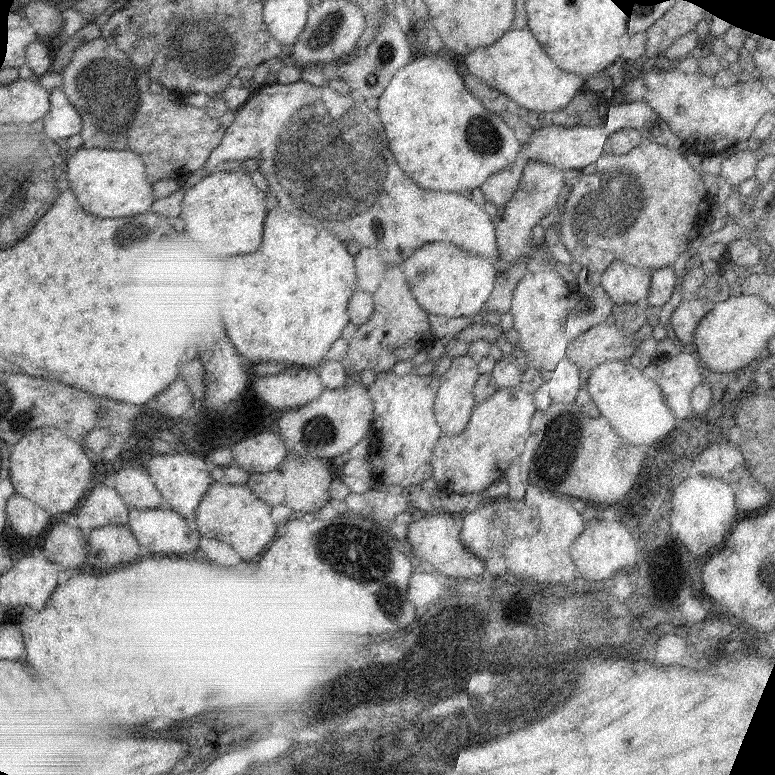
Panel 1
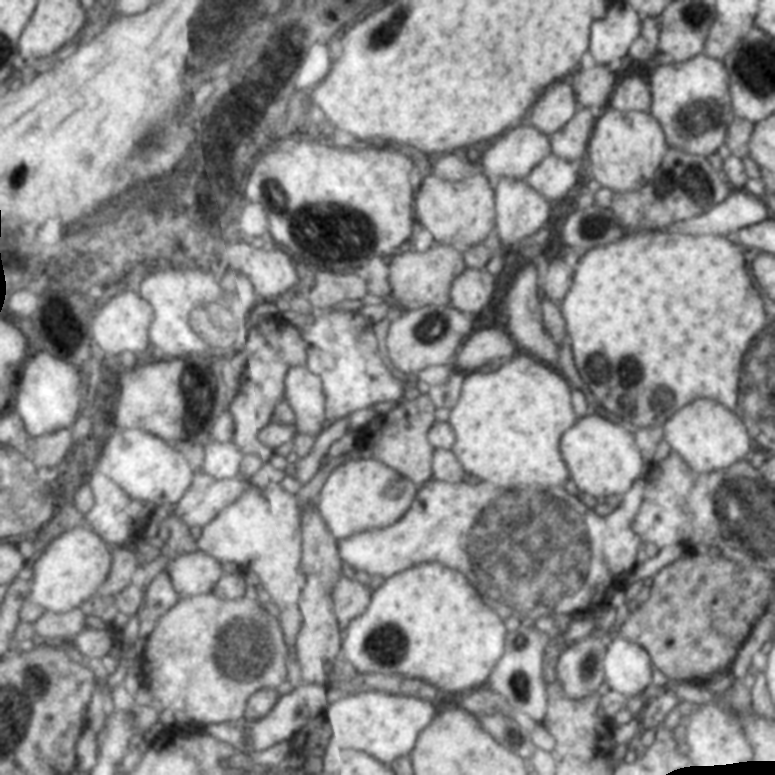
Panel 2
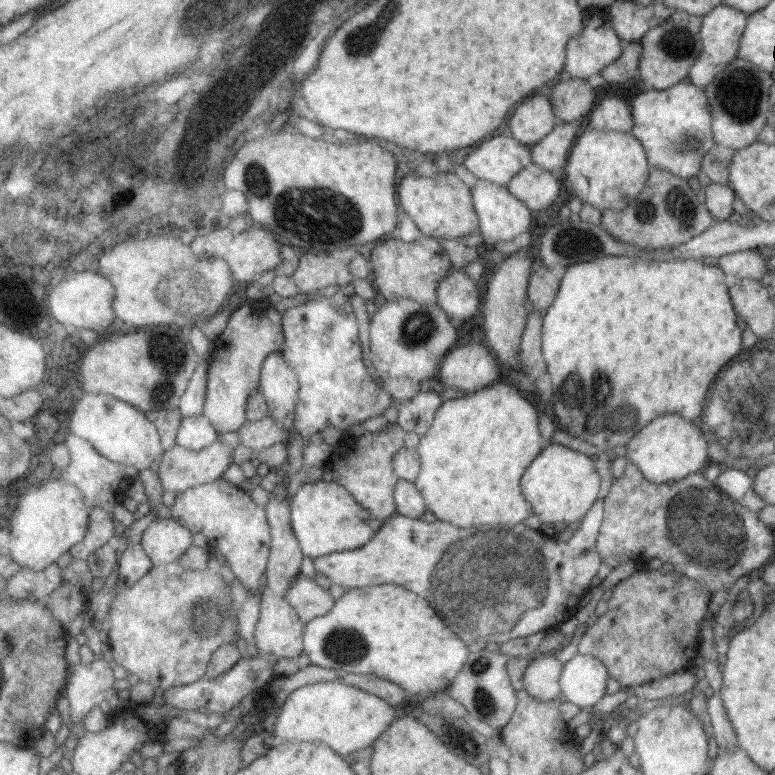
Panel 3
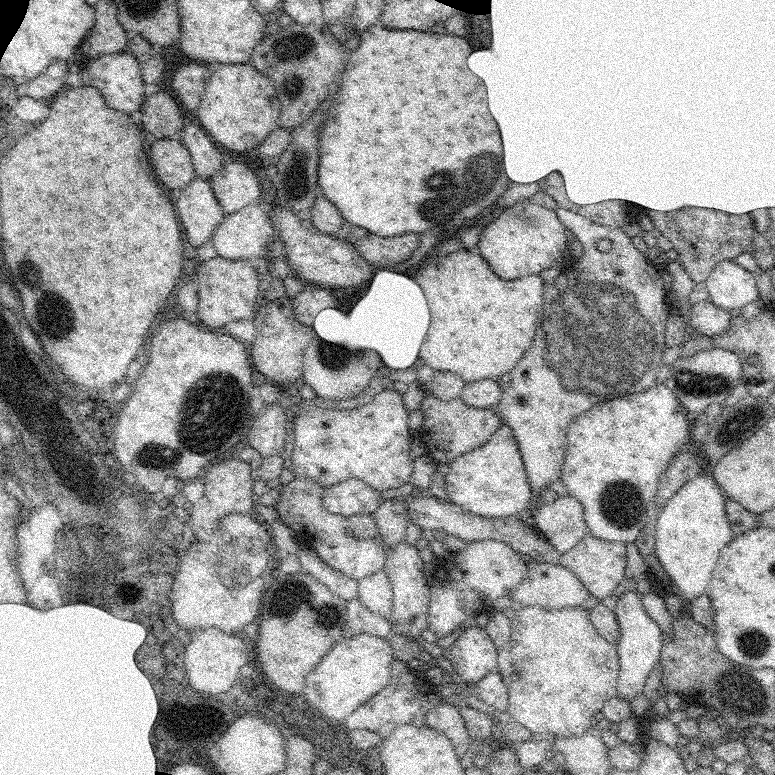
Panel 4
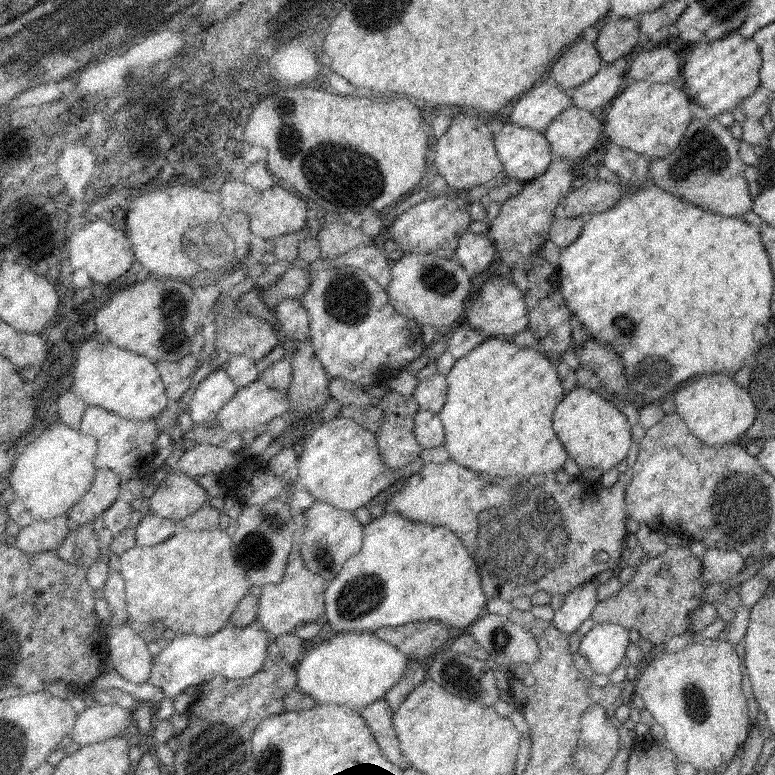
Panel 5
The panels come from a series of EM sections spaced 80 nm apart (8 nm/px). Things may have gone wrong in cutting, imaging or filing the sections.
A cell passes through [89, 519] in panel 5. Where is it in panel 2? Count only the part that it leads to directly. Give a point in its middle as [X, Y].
[126, 564]

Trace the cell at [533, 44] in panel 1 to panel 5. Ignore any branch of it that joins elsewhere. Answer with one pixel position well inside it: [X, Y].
[355, 670]

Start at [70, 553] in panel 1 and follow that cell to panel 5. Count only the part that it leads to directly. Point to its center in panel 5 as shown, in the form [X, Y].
[615, 40]

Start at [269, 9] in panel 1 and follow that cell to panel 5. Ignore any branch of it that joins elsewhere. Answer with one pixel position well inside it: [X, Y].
[604, 644]

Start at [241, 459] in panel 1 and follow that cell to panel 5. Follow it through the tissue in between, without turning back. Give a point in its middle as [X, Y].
[475, 251]

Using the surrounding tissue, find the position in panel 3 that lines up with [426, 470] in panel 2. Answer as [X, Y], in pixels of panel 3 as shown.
[392, 504]

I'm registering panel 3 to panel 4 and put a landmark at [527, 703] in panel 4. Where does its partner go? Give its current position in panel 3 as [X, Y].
[129, 603]

